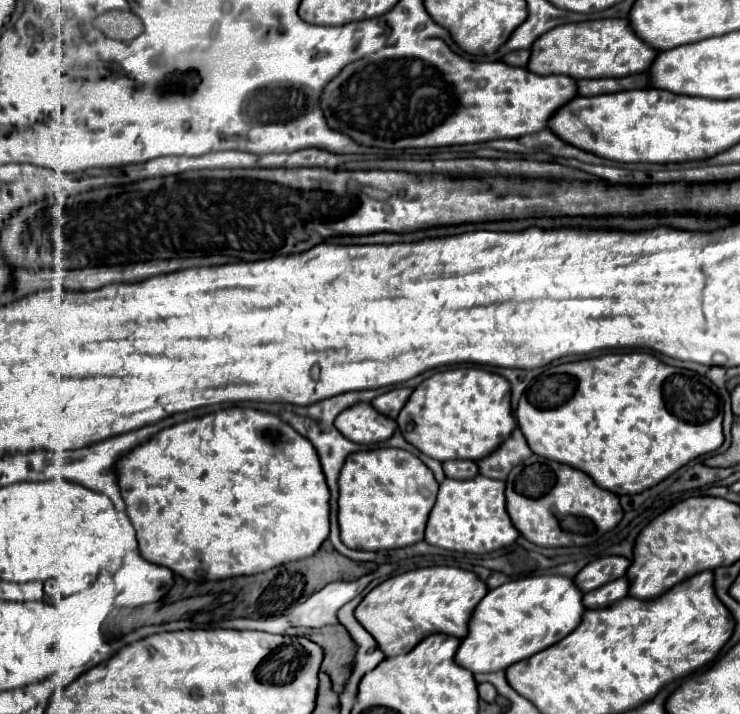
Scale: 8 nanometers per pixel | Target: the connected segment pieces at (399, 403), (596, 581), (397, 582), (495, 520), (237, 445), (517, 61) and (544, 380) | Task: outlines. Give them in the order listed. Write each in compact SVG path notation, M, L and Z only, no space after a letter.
M394 388L394 390L386 392L386 394L376 396L376 398L372 400L372 406L374 406L378 412L382 412L384 416L388 416L388 418L394 420L394 418L400 414L400 410L402 410L402 406L406 404L406 400L408 400L410 394L412 394L412 388Z
M602 556L602 558L588 562L574 576L574 582L580 588L580 592L590 592L594 588L600 588L608 580L616 580L624 576L628 566L630 566L630 560L624 556Z
M428 566L392 576L372 588L356 606L354 616L372 634L384 656L398 656L434 632L454 638L466 636L470 614L486 592L486 584L474 572L454 566Z
M482 474L470 480L452 480L446 478L440 484L438 500L430 512L426 526L426 542L438 548L456 550L456 552L472 552L472 554L488 554L500 548L510 546L518 538L518 530L514 528L504 498L504 482L492 480Z
M228 408L228 410L218 410L214 414L206 414L202 418L194 418L194 420L176 424L168 430L158 432L156 436L146 440L142 446L132 448L132 452L124 454L116 462L116 474L118 474L122 498L126 502L126 514L130 516L130 520L138 532L138 544L140 544L142 556L148 562L170 568L174 574L178 574L186 580L224 580L224 578L234 578L234 576L260 574L260 572L266 572L280 564L312 556L322 546L322 542L328 538L330 492L326 486L326 478L322 476L316 448L276 414L268 414L268 412L254 410L254 408Z
M528 50L508 52L506 56L502 56L502 62L512 64L512 66L526 66L526 62L528 62Z
M644 352L602 354L602 356L594 356L594 358L584 358L584 360L578 360L578 362L564 362L564 364L556 364L556 366L546 366L544 372L534 380L534 384L520 398L520 404L518 404L518 410L516 410L516 420L518 420L518 426L524 432L524 436L526 436L526 440L528 440L528 444L530 444L534 454L538 454L538 456L542 456L546 460L562 462L562 464L568 464L568 466L578 468L582 472L588 472L588 476L592 476L596 480L596 484L600 484L602 488L604 486L614 486L614 488L606 488L606 490L610 490L610 492L614 492L618 496L640 494L642 490L652 488L654 484L662 482L664 478L674 474L678 468L688 464L690 462L688 458L694 460L698 456L710 454L710 452L718 450L722 446L722 442L724 442L720 398L712 390L708 380L704 380L696 372L668 366L668 364L660 362L658 358L654 358L652 354L644 354Z

